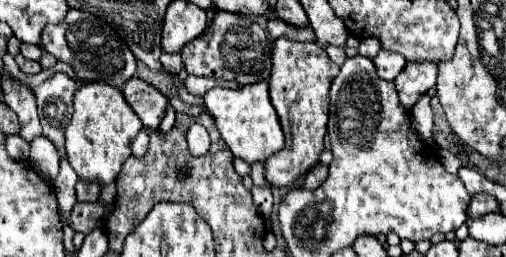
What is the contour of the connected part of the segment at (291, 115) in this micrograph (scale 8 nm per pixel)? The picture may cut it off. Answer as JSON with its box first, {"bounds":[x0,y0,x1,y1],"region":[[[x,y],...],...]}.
{"bounds":[264,38,338,186],"region":[[[278,38],[272,48],[272,74],[270,74],[270,98],[280,116],[282,130],[286,134],[286,144],[280,152],[264,162],[266,180],[276,186],[292,186],[294,180],[304,176],[324,150],[328,104],[330,104],[330,84],[338,74],[338,64],[334,64],[326,50],[318,48],[316,42],[294,42],[288,38]]]}

